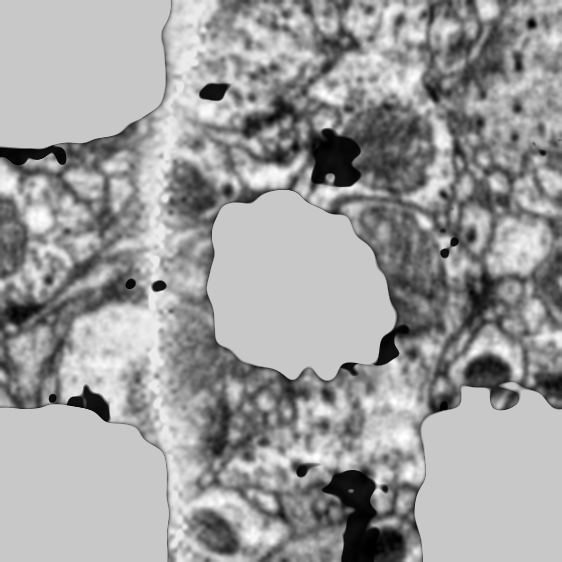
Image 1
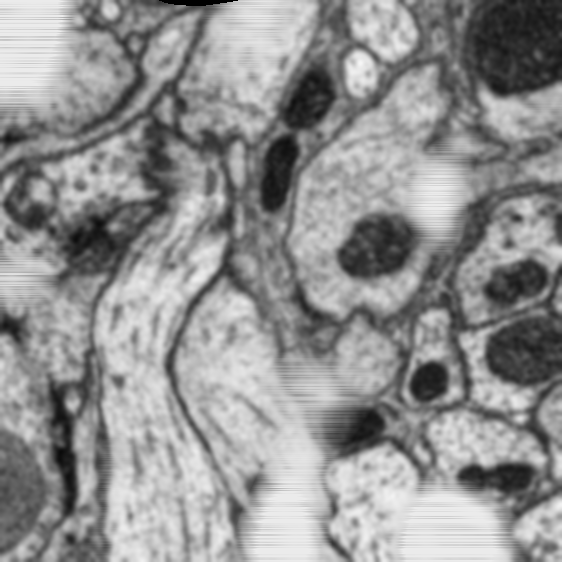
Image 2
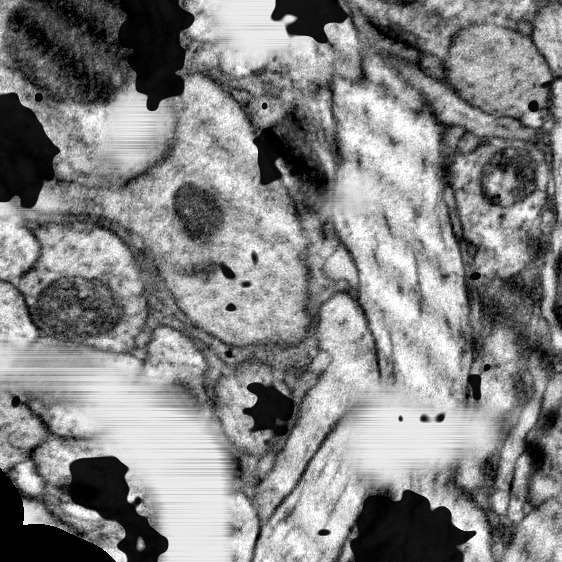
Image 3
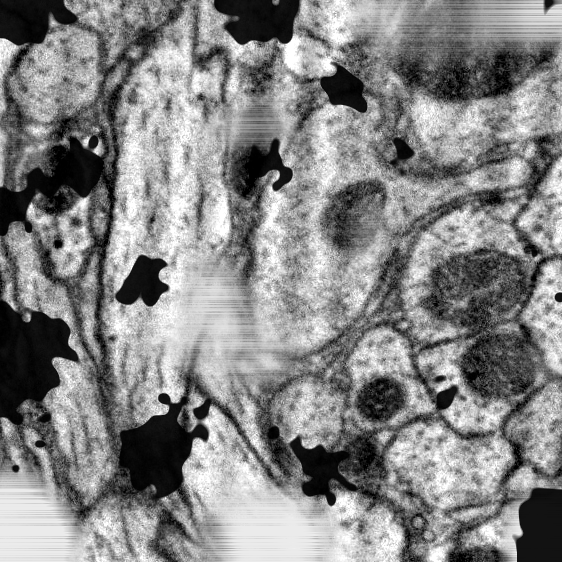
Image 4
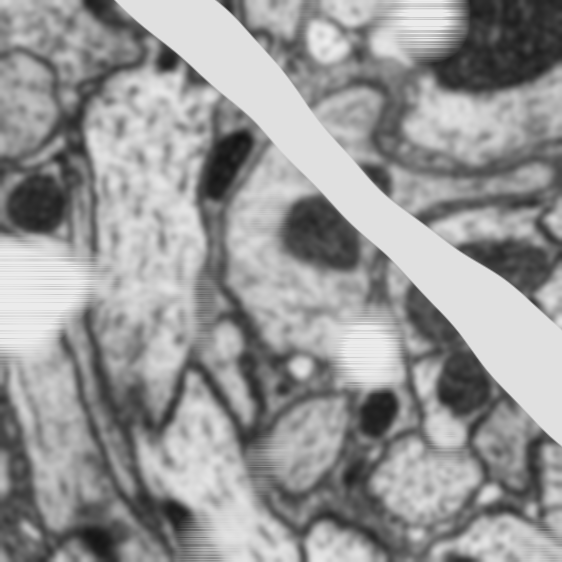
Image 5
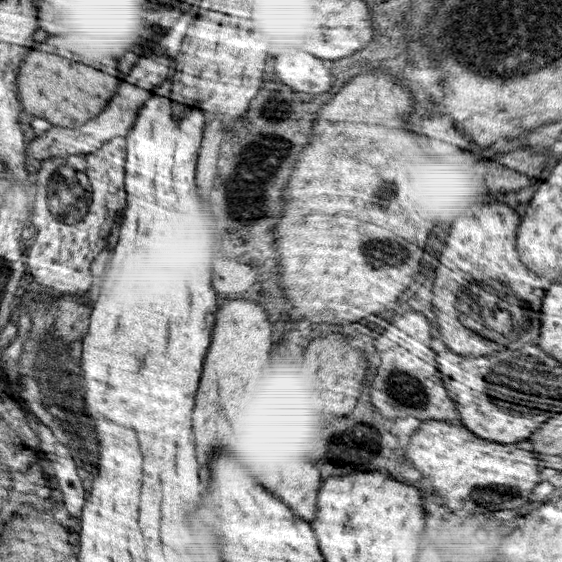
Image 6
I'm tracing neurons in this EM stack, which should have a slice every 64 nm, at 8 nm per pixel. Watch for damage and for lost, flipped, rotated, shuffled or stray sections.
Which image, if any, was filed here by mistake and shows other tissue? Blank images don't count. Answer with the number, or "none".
1

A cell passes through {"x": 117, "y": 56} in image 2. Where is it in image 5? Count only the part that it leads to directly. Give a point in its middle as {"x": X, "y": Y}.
{"x": 15, "y": 105}

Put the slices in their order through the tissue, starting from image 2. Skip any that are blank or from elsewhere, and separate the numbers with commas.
2, 6, 3, 4, 5

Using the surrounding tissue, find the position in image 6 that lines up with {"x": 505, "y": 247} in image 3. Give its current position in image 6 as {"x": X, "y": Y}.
{"x": 64, "y": 263}

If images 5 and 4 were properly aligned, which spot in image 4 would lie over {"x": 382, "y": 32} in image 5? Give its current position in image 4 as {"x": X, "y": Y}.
{"x": 359, "y": 47}

